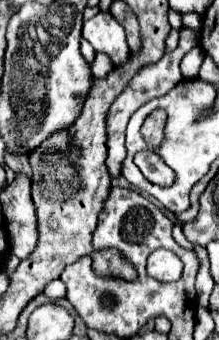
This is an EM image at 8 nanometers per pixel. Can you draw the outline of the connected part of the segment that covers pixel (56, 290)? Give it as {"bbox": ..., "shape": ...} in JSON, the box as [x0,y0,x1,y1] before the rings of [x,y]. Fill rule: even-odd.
{"bbox":[45,280,67,300],"shape":[[[53,280],[47,288],[45,288],[45,296],[49,296],[51,300],[63,300],[67,296],[67,288],[63,286],[61,280]]]}

